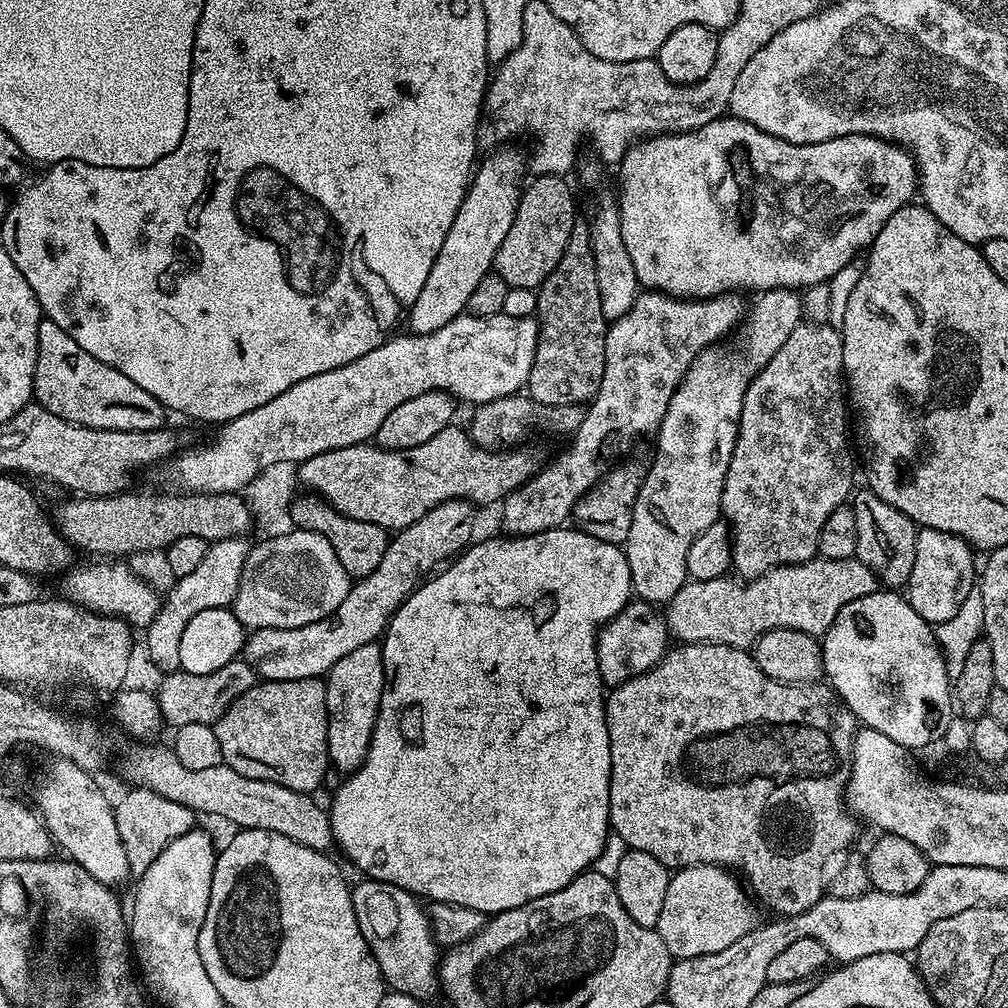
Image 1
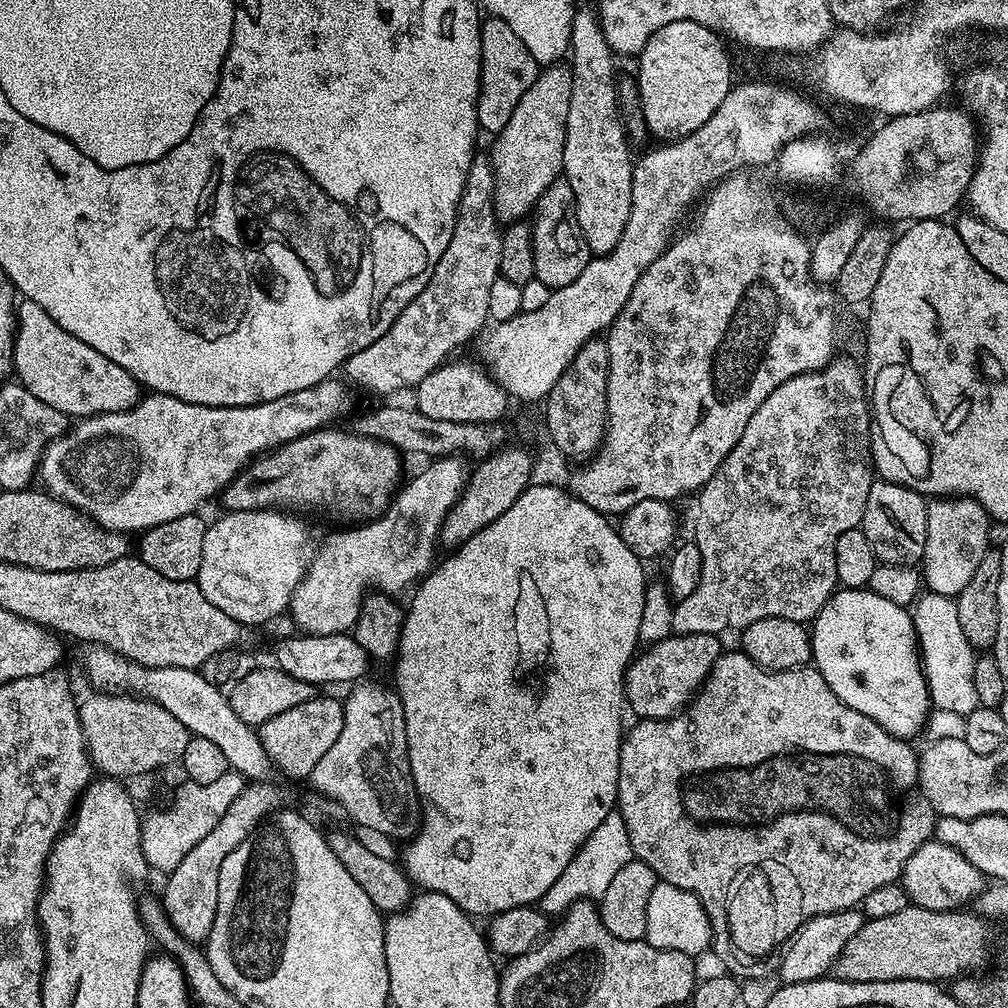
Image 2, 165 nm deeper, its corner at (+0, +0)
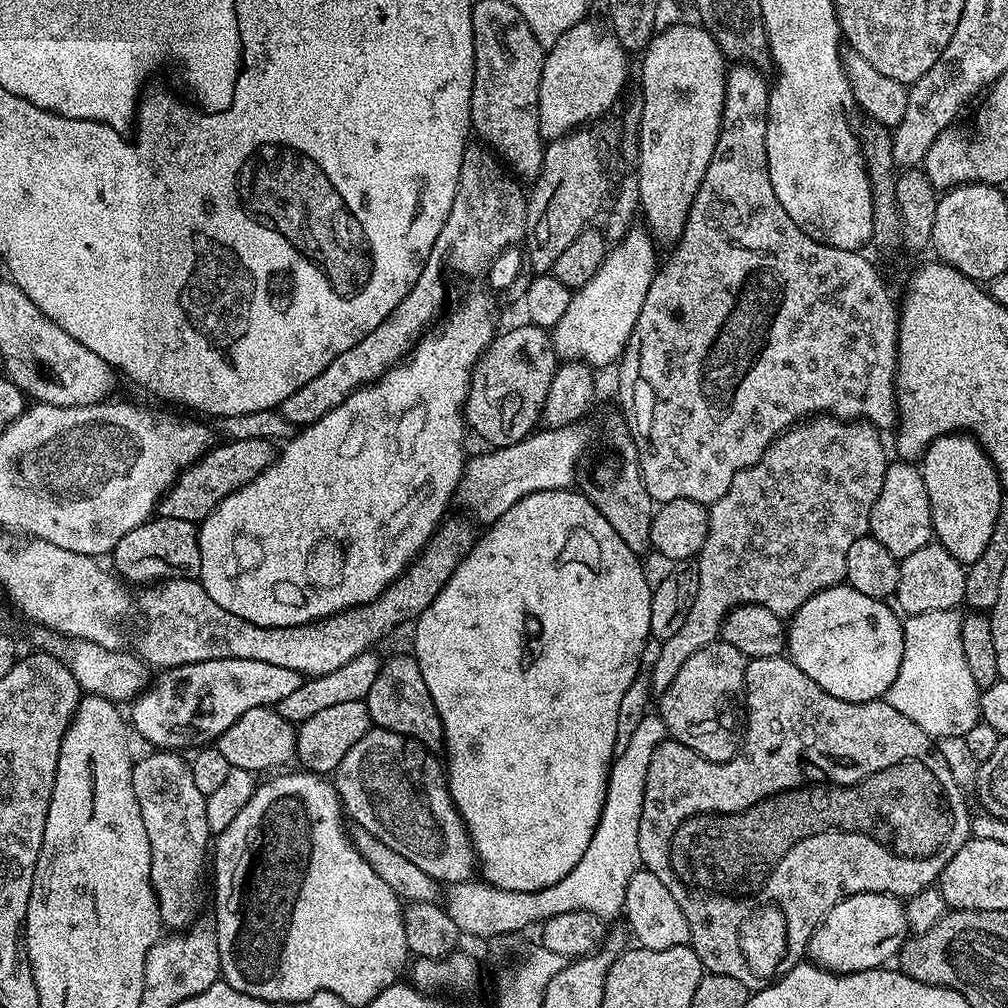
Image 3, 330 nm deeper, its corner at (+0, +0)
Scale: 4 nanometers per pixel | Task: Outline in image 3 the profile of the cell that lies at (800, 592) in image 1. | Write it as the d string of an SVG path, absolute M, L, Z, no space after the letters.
M939 542L922 546L922 550L914 550L914 554L899 561L899 566L894 604L905 617L926 614L930 610L959 609L964 604L965 565L960 564L954 554L950 554Z

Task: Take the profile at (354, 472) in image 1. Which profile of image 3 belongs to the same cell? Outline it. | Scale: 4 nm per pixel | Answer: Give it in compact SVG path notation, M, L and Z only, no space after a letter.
M246 438L220 443L209 448L204 457L193 462L176 477L176 481L160 498L159 515L182 518L182 522L199 525L216 509L221 500L234 494L234 490L246 487L254 477L262 474L274 462L274 448L267 440Z

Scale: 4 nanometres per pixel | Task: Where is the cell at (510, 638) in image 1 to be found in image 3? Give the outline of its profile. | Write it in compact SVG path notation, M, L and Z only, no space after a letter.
M559 488L558 490L531 492L526 498L514 502L514 506L510 506L510 510L506 510L506 514L499 516L483 531L479 533L476 543L463 553L460 565L454 570L454 574L450 574L450 578L446 582L446 586L442 586L438 598L434 598L434 602L430 602L430 606L426 606L424 613L416 617L414 621L414 627L416 627L414 655L422 670L422 682L426 682L426 690L430 690L430 698L434 702L436 713L444 727L443 747L448 748L448 764L446 760L448 792L452 796L453 802L456 803L460 816L464 819L464 825L468 827L468 836L472 839L473 848L476 849L479 875L484 875L481 877L495 888L537 892L546 886L554 886L554 882L562 882L562 878L566 878L566 874L570 874L570 870L574 870L574 866L578 866L578 858L582 858L582 854L586 854L586 846L590 846L590 838L598 826L598 818L602 814L602 806L608 789L608 770L612 766L616 752L618 706L622 702L622 694L626 694L630 682L634 682L634 678L641 671L640 655L644 652L644 643L649 643L650 640L650 602L652 601L653 585L648 584L648 576L644 573L643 566L640 565L641 557L638 553L630 550L630 546L626 546L626 542L622 542L622 538L618 538L614 526L610 526L610 522L606 522L606 518L602 518L602 514L598 514L598 510L580 490Z

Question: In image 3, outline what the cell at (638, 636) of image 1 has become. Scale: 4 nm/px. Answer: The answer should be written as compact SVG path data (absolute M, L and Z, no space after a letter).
M723 642L707 644L702 650L698 650L698 654L690 654L690 658L686 658L682 665L682 670L678 670L678 674L670 682L670 686L666 686L666 690L658 696L658 715L666 726L668 736L710 762L721 764L733 760L742 740L742 697L748 661L742 650L734 650L734 646Z

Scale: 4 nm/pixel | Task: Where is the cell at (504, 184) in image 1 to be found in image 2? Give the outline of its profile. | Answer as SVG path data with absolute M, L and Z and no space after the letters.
M560 62L547 65L522 94L505 128L495 133L493 140L496 141L490 152L496 178L492 198L496 215L501 221L523 221L535 209L546 186L561 179L564 170L562 150L566 146L566 110L570 110L571 85L571 67Z

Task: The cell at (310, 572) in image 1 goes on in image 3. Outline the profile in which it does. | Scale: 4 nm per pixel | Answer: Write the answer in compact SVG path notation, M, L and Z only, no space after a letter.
M579 423L568 424L564 428L545 427L541 430L533 431L532 435L526 437L522 442L514 446L497 448L495 450L484 450L481 456L476 456L472 461L465 463L462 468L460 485L458 487L458 500L468 508L476 511L475 519L481 520L481 525L487 526L497 520L514 502L526 498L531 492L541 492L542 490L558 490L559 488L572 488L576 480L576 463L580 460L580 455L588 448L588 432Z

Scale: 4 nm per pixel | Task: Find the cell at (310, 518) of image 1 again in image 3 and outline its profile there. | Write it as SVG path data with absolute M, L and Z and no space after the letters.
M415 655L385 659L378 670L378 678L374 678L374 686L370 686L366 703L375 727L397 732L409 740L417 740L429 750L439 749L443 745L444 727L430 698L430 690L426 690L426 682L422 682L422 670Z

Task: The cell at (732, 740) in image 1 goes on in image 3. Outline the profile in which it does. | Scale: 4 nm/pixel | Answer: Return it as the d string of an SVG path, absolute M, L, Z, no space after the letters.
M783 655L748 661L746 674L744 675L742 704L746 709L746 723L742 728L742 743L739 745L736 757L733 760L727 760L721 764L710 762L706 758L702 758L694 750L690 750L684 744L680 744L671 738L665 738L654 750L654 758L650 758L650 770L646 770L646 786L642 798L642 818L638 826L638 854L640 855L641 865L646 871L654 874L654 878L658 878L658 882L662 882L662 886L666 886L666 890L670 890L674 902L678 902L678 906L682 906L682 914L686 914L686 922L690 926L690 946L698 954L701 962L704 963L705 969L714 976L738 978L738 982L742 982L742 986L746 986L749 990L759 990L768 987L769 984L785 976L790 969L796 967L805 959L808 943L814 934L814 930L824 921L826 914L830 914L830 910L834 910L834 906L838 906L838 902L863 892L884 892L887 896L907 898L917 896L922 890L933 887L939 881L946 862L950 862L950 858L954 858L954 854L958 854L958 850L970 839L973 813L968 812L968 804L964 801L965 789L956 781L954 774L950 774L950 766L946 766L946 758L942 758L937 741L933 737L927 736L917 724L910 722L910 718L906 718L906 714L894 710L894 706L890 706L887 699L867 700L866 703L859 704L858 702L846 702L842 698L834 698L834 694L826 694L826 690L822 690L822 686L818 686L818 682L814 682L814 678L806 678L806 674L802 674L802 670L798 670L798 666L794 661L788 659L787 655Z

